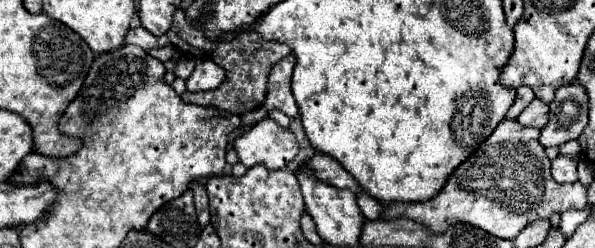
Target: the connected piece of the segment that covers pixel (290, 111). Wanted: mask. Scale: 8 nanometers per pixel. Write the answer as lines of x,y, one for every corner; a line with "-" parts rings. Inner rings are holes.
290,54
272,68
272,72
268,76
268,94
264,100
264,108
268,112
282,110
288,118
298,116
298,106
296,106
296,100
292,96
292,88
290,88
294,64
296,64
296,60

